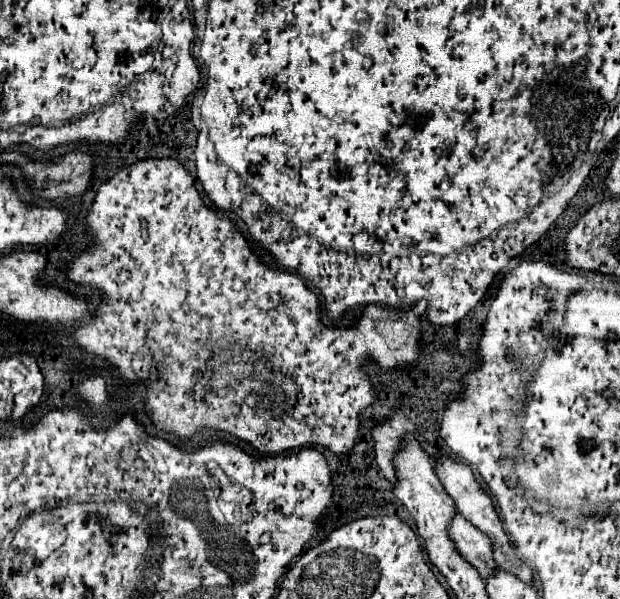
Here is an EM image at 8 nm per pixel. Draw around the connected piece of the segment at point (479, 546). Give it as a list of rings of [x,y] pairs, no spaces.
[[[455,514],[453,520],[449,522],[449,538],[453,540],[457,552],[469,564],[473,564],[483,578],[489,576],[493,568],[497,568],[493,560],[491,540],[473,524],[469,524],[465,518],[461,518],[459,514]]]

